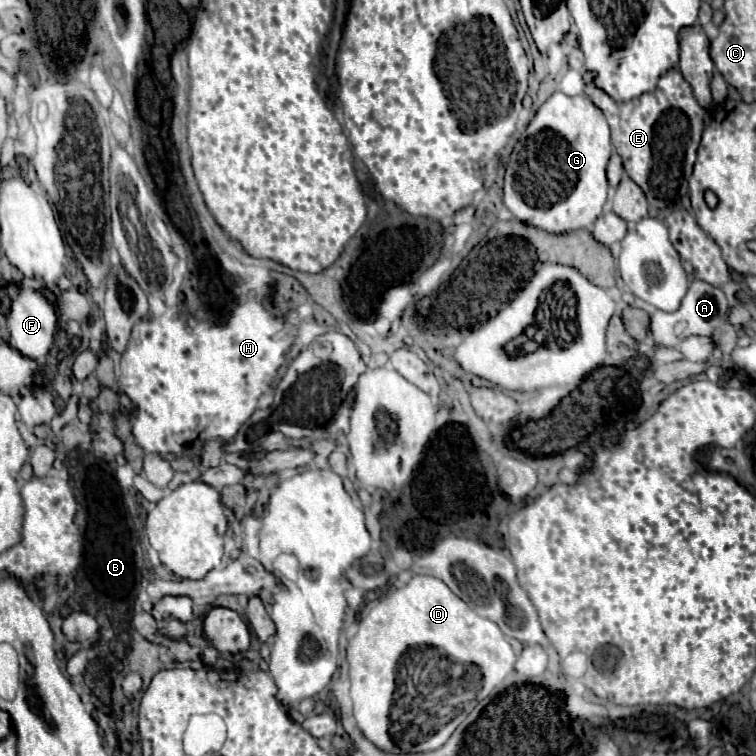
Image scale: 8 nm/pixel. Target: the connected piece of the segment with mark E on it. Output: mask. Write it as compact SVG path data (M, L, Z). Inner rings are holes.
M669 70L667 74L661 76L655 92L643 94L625 104L615 104L605 92L595 88L591 80L593 80L593 74L587 72L585 74L585 82L587 82L585 94L603 110L603 114L611 126L611 142L613 142L615 150L619 152L619 156L623 158L623 166L629 172L629 176L643 188L649 206L665 208L665 206L673 204L675 200L679 200L681 196L685 196L687 186L689 186L689 174L693 172L693 164L697 160L697 146L699 146L701 134L705 130L705 112L697 104L695 96L691 92L691 86L685 82L681 72Z

